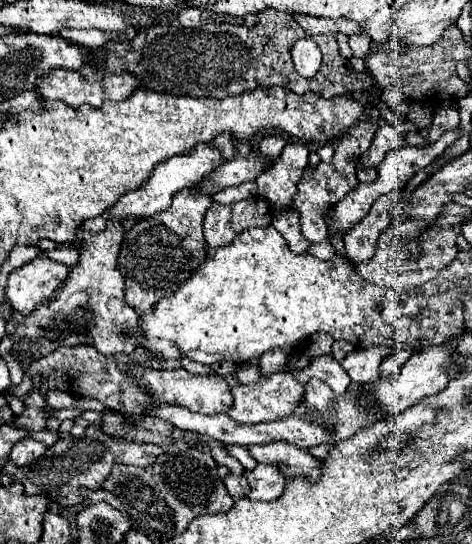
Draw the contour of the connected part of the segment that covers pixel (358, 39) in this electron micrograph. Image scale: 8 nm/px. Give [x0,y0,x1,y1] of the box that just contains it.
[348,34,370,58]

